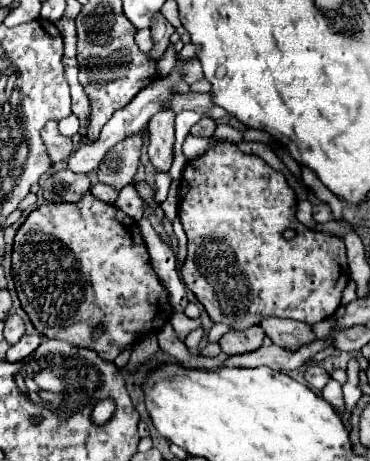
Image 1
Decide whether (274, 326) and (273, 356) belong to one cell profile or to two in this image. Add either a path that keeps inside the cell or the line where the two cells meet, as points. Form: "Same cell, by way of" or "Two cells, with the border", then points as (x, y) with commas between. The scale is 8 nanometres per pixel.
Two cells, with the border (273, 342), (277, 346), (285, 347), (285, 350), (299, 350), (301, 346), (305, 346), (311, 342), (315, 342), (317, 338)

